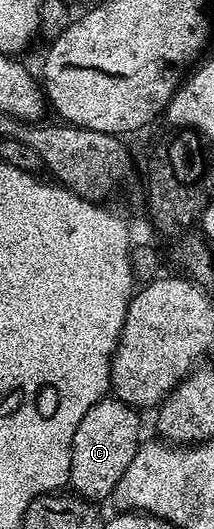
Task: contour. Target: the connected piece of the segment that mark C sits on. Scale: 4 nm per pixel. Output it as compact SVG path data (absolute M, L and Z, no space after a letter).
M106 397L100 399L87 413L83 413L83 421L79 421L79 429L75 429L75 437L71 441L71 469L68 486L81 498L90 501L105 499L116 492L119 477L127 473L127 465L131 465L131 457L135 457L142 442L141 419L138 408L129 406L122 399Z

